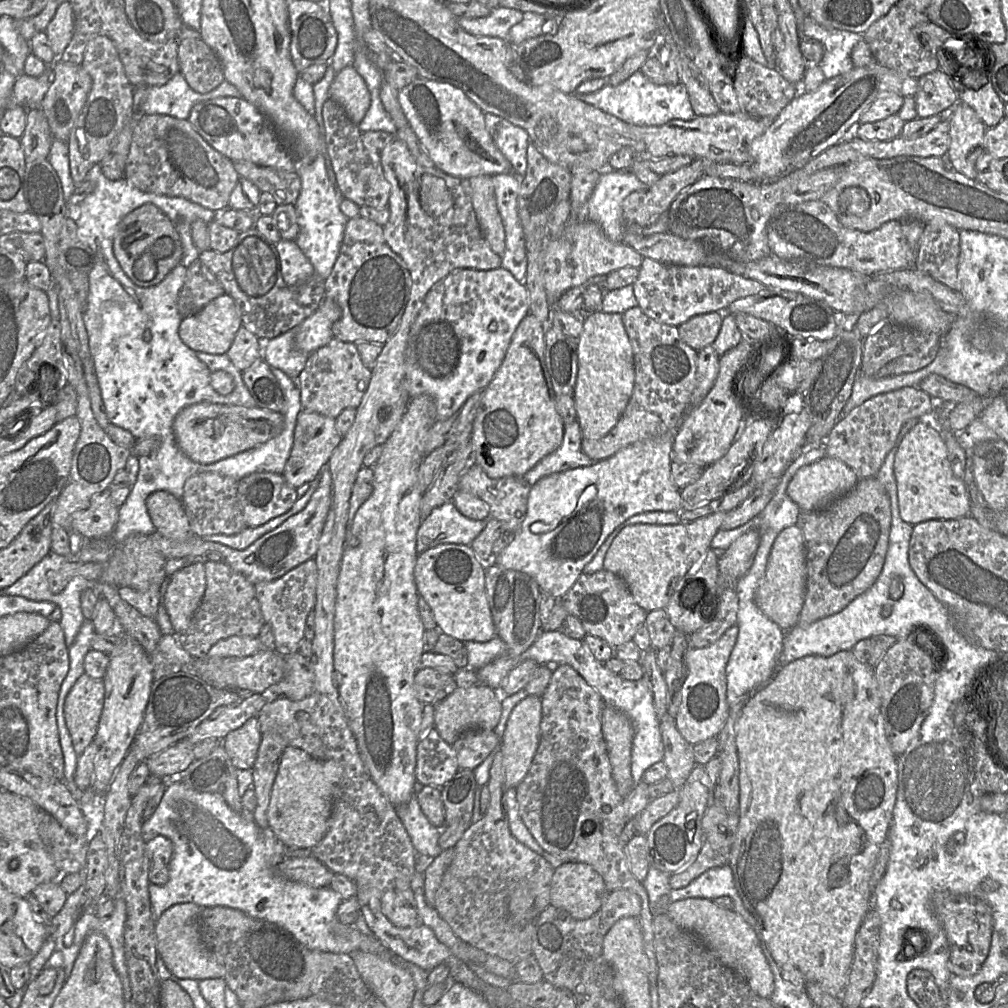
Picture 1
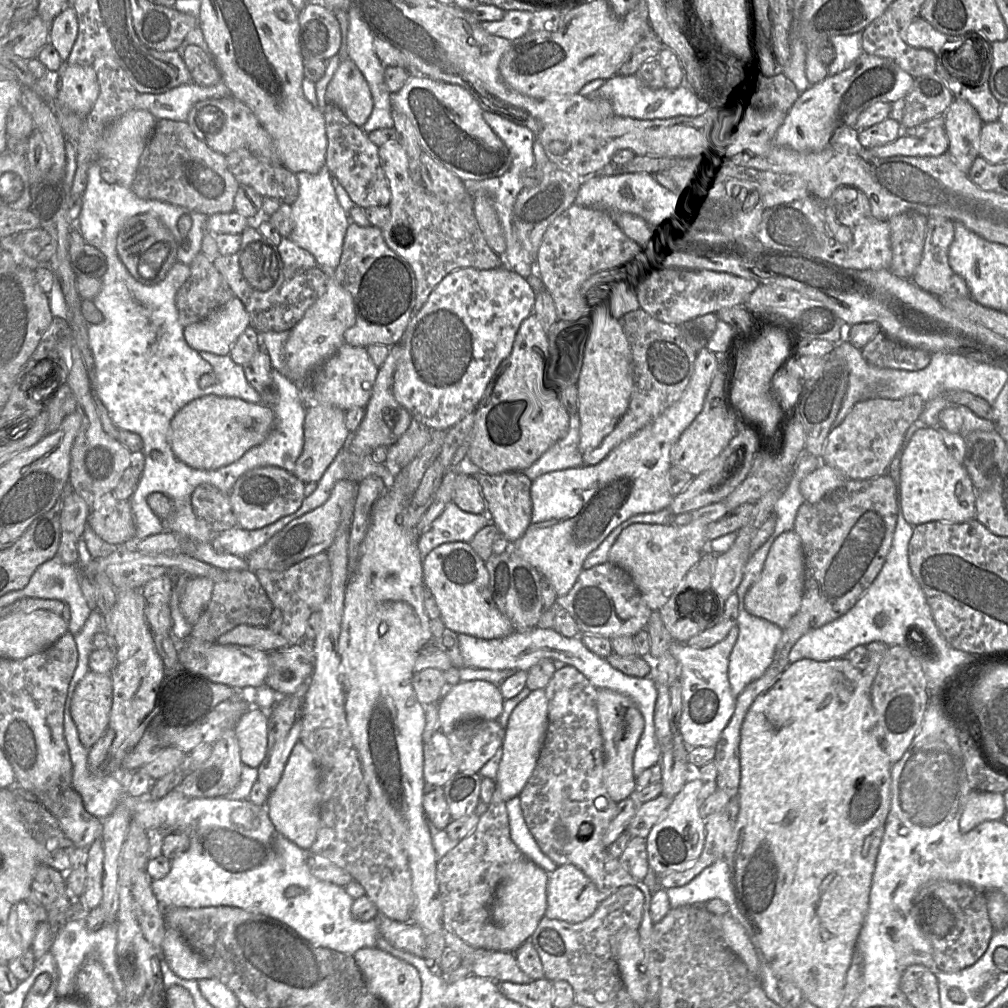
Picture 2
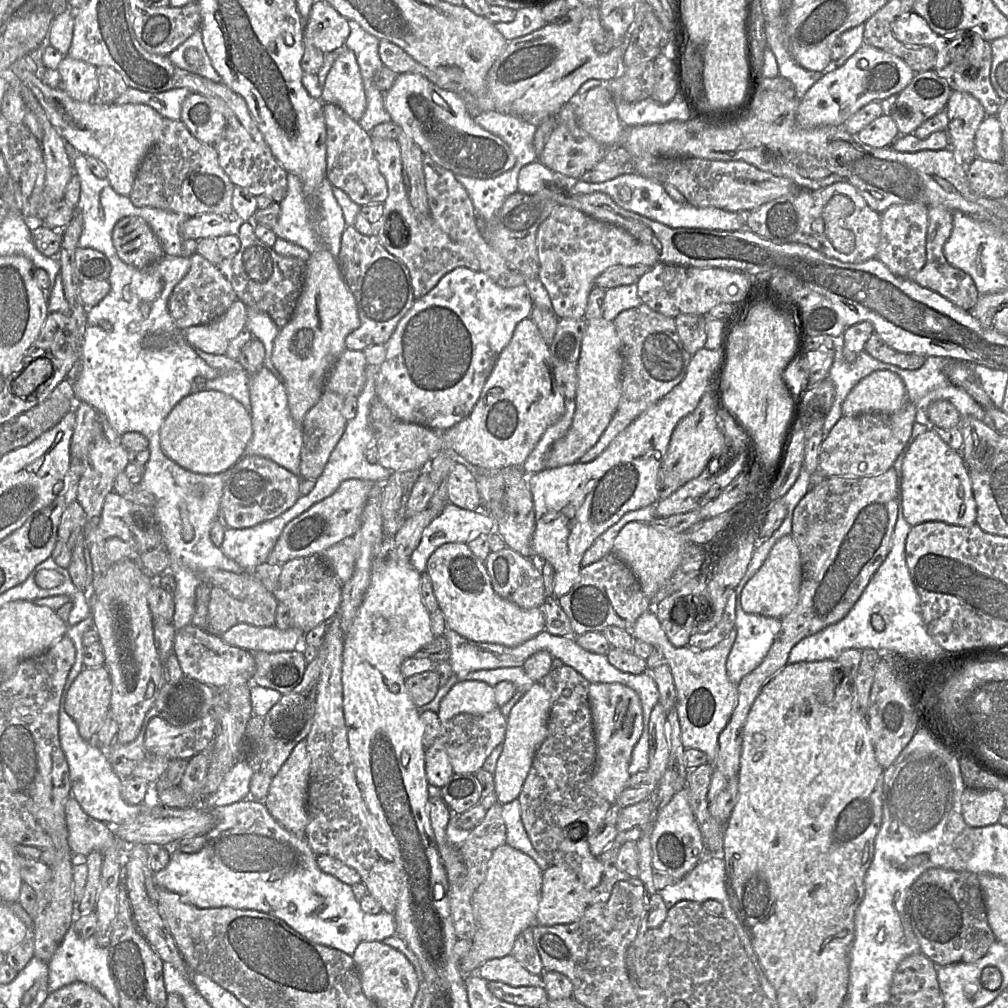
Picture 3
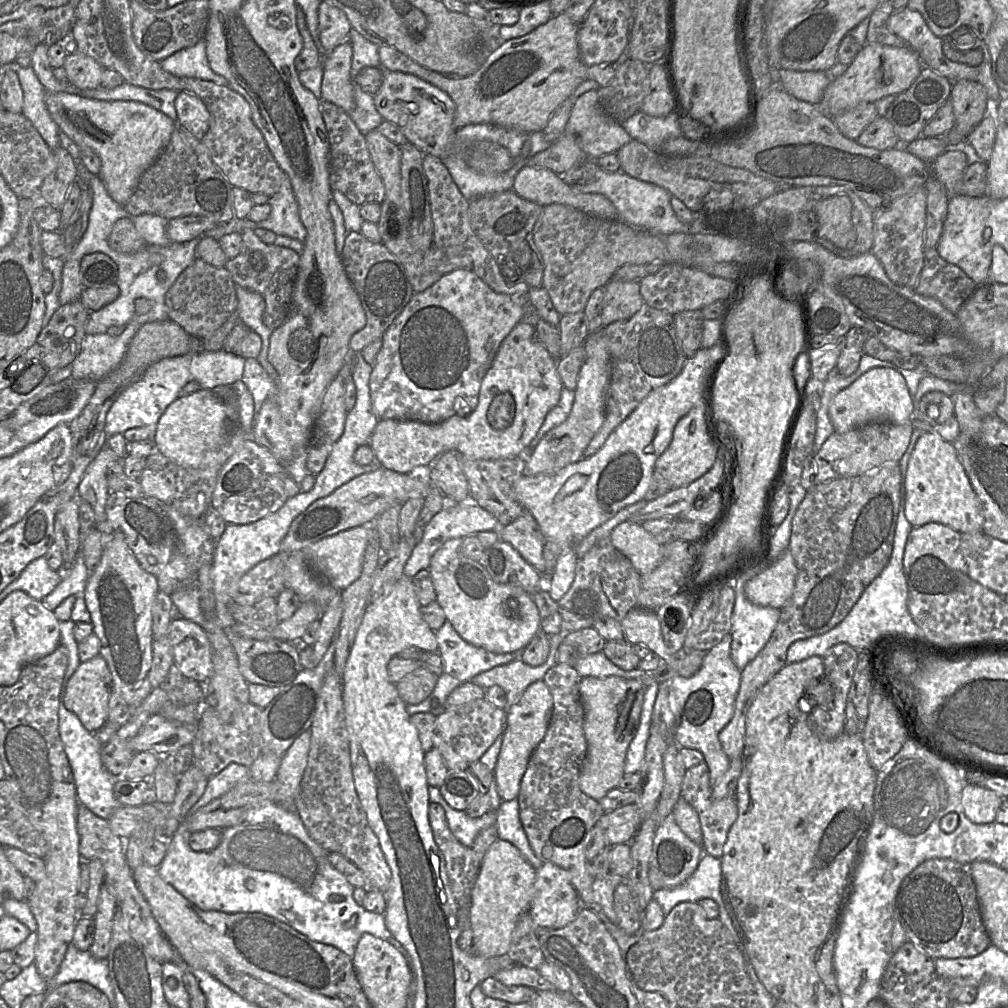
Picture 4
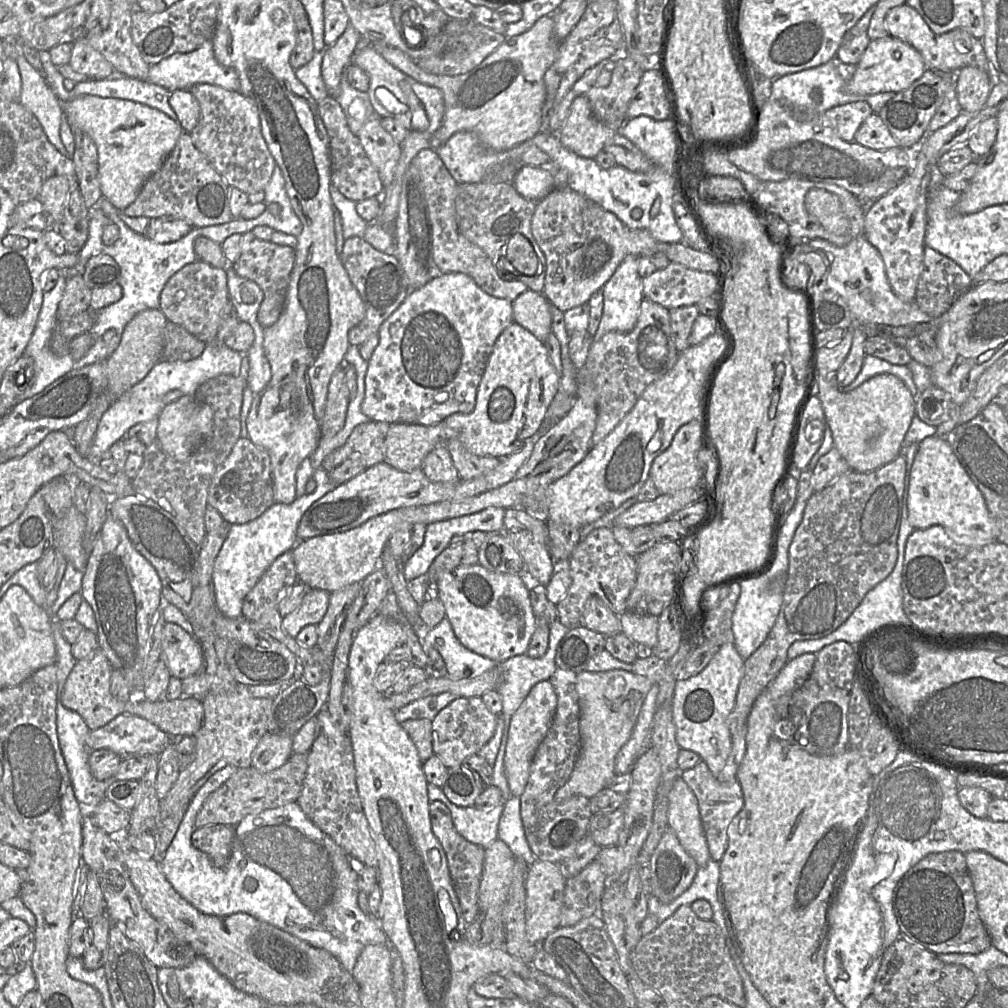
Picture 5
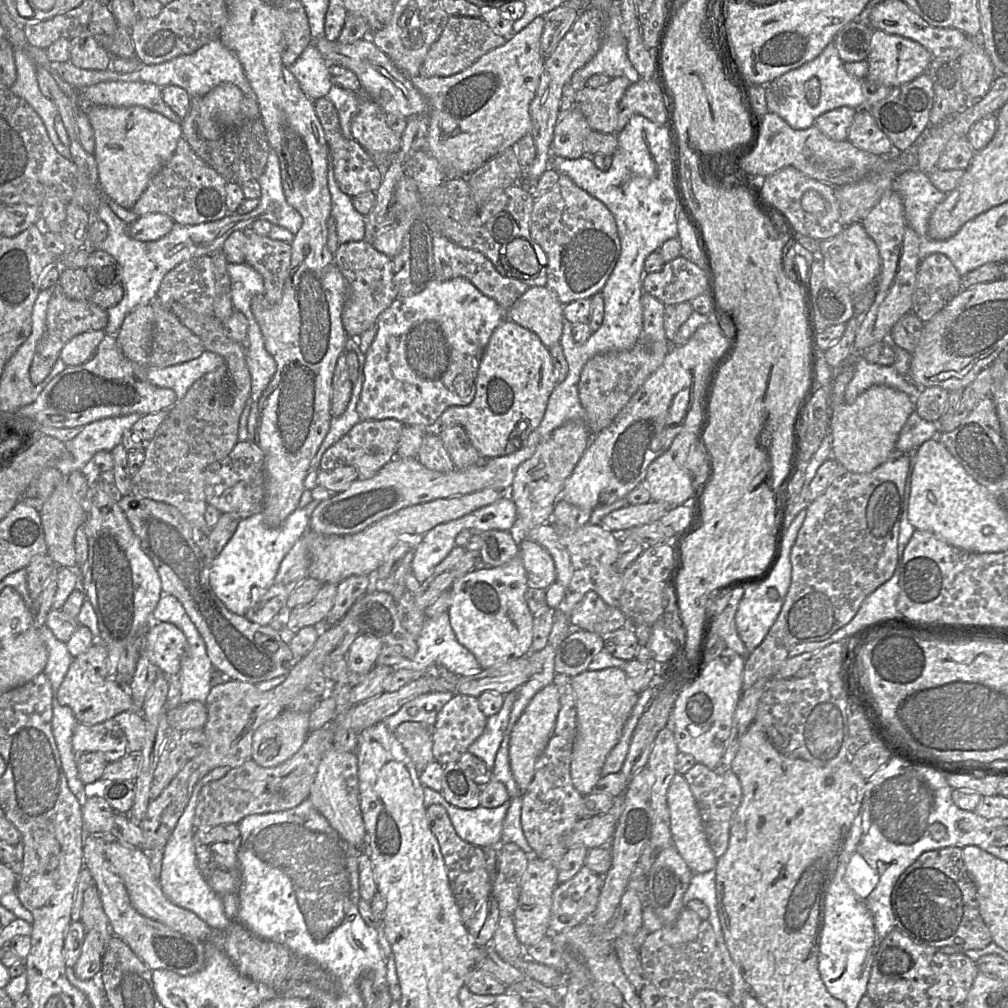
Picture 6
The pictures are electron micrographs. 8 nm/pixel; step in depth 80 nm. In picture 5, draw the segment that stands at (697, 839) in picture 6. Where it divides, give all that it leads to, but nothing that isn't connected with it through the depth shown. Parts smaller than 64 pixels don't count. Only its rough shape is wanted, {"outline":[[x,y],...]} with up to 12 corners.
{"outline":[[677,776],[668,826],[704,866],[711,859],[697,799]]}

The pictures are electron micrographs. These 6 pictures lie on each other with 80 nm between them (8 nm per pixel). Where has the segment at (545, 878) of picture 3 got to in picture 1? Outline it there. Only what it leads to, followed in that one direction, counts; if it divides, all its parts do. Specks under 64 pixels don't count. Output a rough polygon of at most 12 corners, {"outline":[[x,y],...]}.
{"outline":[[590,865],[554,871],[550,905],[575,920],[599,911],[609,893]]}

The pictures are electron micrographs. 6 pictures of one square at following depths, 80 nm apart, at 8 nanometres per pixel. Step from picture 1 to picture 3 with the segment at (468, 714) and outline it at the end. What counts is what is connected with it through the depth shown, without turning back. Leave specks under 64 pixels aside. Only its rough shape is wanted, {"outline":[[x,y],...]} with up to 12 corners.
{"outline":[[457,682],[440,702],[443,724],[460,713],[500,708],[494,687]]}

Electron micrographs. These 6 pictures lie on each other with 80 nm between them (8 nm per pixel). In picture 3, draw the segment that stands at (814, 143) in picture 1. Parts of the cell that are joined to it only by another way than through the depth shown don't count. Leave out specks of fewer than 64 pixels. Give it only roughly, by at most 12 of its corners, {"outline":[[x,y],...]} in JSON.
{"outline":[[863,44],[799,101],[806,130],[843,126],[915,76]]}

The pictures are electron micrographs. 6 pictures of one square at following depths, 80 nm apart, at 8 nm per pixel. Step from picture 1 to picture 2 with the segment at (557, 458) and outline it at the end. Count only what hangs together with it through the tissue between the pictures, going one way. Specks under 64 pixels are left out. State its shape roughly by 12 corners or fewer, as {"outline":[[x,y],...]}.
{"outline":[[569,414],[567,434],[523,471],[531,481],[585,465],[580,419]]}

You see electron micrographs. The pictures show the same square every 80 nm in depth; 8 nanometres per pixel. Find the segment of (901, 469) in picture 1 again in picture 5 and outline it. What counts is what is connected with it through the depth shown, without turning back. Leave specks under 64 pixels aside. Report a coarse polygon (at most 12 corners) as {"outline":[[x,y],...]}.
{"outline":[[944,437],[919,443],[908,521],[956,543],[997,541],[981,491]]}

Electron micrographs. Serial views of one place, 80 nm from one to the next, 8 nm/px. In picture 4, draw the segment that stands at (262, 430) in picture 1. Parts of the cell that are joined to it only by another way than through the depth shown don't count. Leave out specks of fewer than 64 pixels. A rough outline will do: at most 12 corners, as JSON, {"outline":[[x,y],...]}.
{"outline":[[212,390],[177,398],[154,446],[183,467],[223,466],[241,430]]}

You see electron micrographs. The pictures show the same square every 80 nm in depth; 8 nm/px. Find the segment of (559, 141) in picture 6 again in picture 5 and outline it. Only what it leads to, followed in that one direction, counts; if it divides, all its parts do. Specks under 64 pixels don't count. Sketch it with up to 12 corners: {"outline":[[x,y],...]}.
{"outline":[[578,95],[557,136],[564,147],[595,159],[617,131]]}

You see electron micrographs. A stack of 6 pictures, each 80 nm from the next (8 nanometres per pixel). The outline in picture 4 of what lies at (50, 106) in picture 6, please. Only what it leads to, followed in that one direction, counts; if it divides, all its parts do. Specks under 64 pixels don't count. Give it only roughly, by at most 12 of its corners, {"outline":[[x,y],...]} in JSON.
{"outline":[[31,66],[16,67],[22,113],[47,145],[60,147],[46,89]]}

